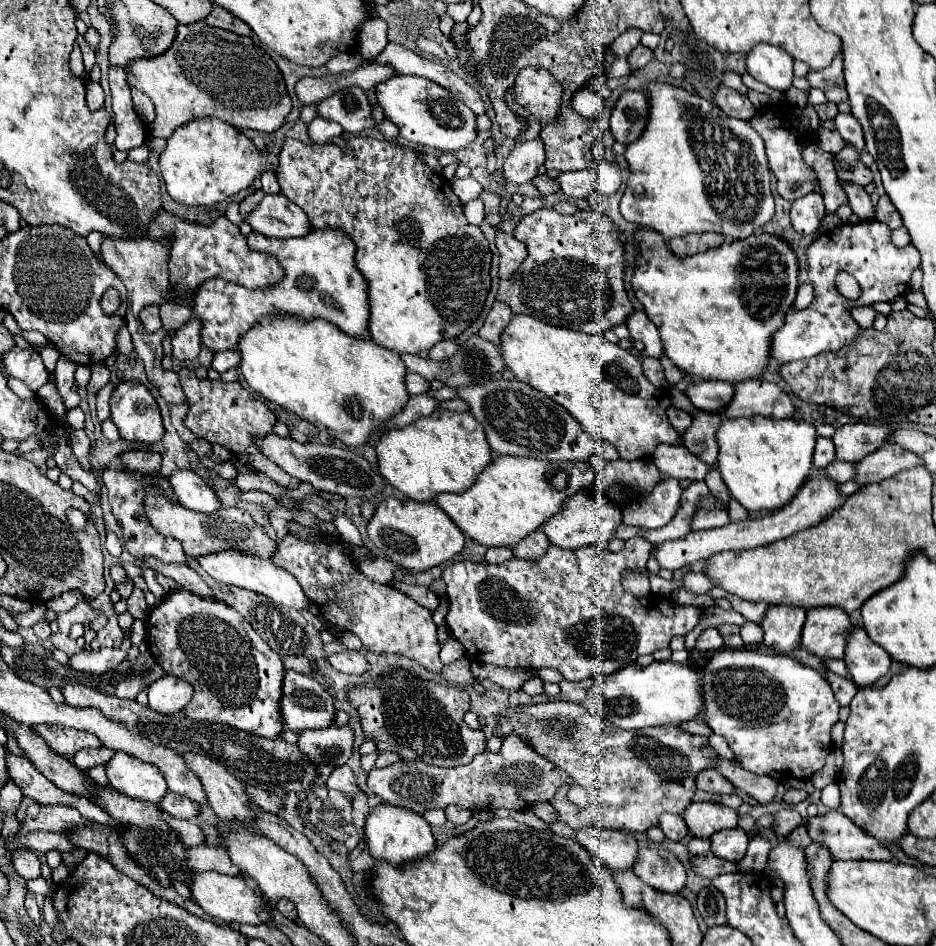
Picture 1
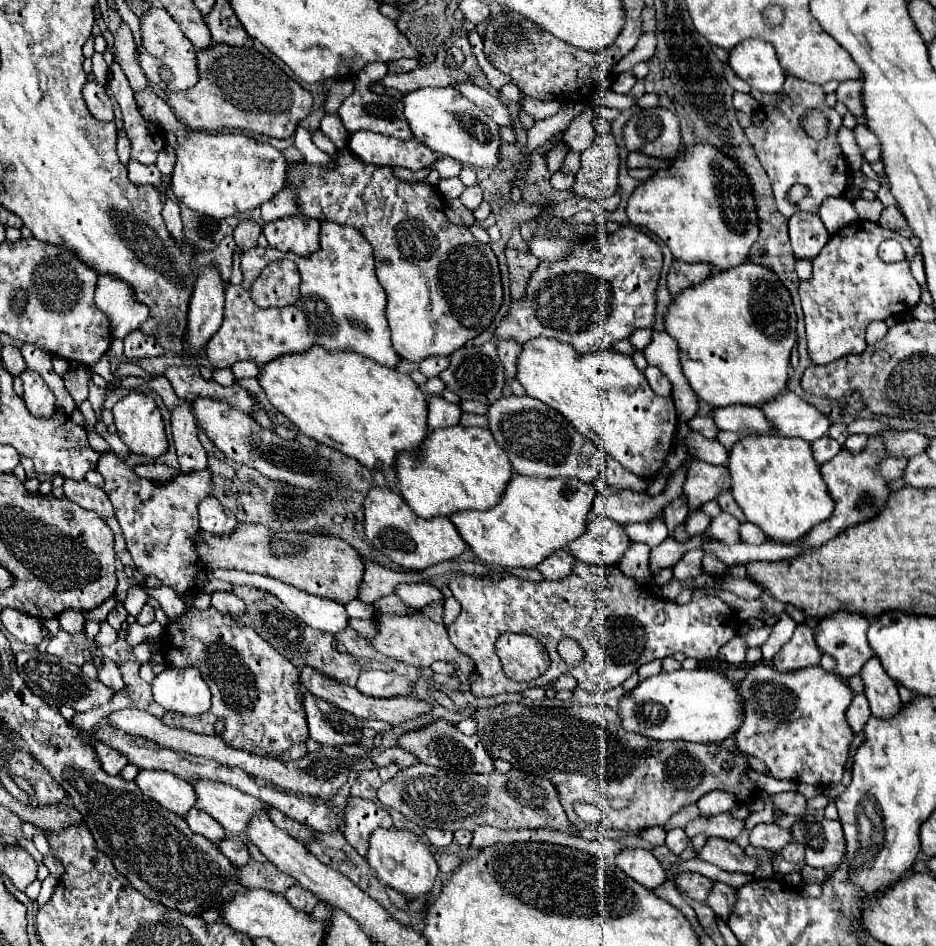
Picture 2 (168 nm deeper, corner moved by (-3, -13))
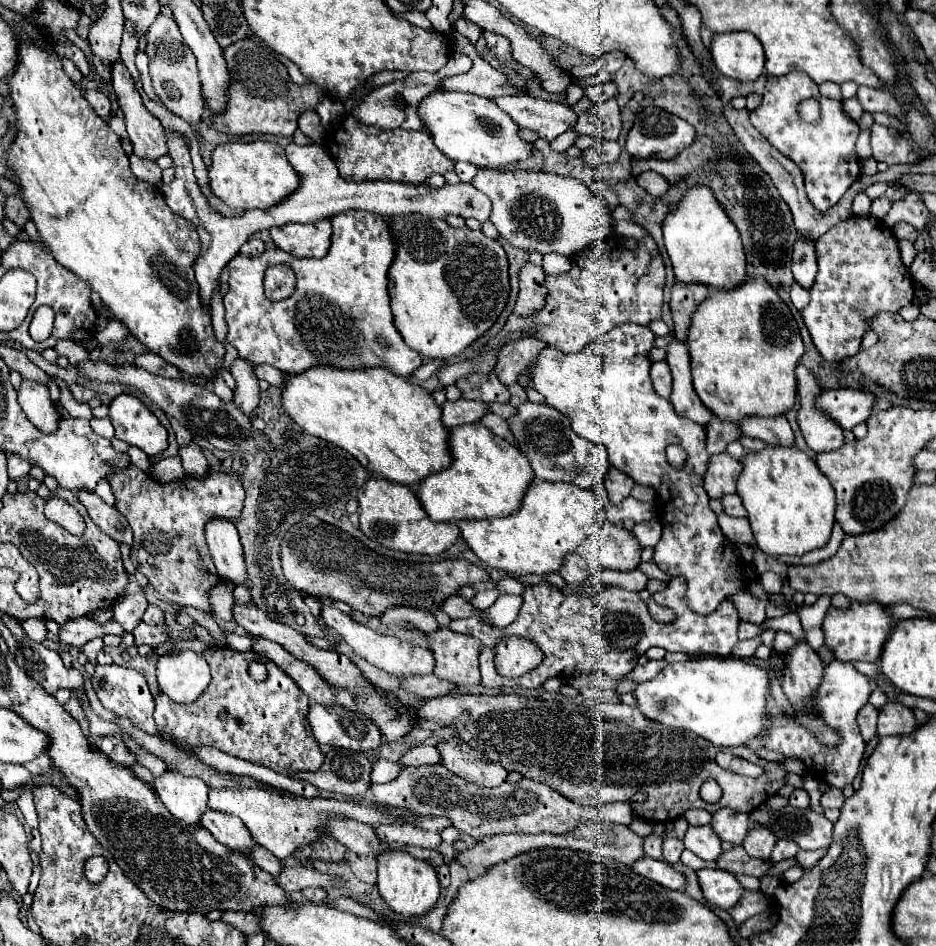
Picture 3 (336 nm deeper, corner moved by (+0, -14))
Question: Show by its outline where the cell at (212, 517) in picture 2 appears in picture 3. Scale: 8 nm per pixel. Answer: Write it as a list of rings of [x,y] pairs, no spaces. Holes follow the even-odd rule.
[[[209,518],[205,524],[205,540],[219,576],[235,584],[243,582],[247,572],[235,524],[225,518]]]

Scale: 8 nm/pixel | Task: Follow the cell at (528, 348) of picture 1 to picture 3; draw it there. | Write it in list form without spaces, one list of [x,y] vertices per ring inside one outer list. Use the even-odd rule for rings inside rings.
[[[619,326],[597,339],[587,350],[579,354],[563,354],[557,348],[543,348],[533,362],[529,374],[529,386],[535,388],[551,408],[559,410],[573,422],[577,436],[583,436],[595,444],[601,444],[615,468],[629,474],[637,484],[657,490],[657,512],[663,520],[663,536],[655,546],[655,564],[669,576],[685,576],[687,580],[687,602],[697,614],[711,614],[719,602],[739,592],[739,562],[733,554],[733,544],[723,536],[717,526],[717,516],[709,508],[709,498],[703,490],[703,474],[707,470],[709,454],[705,450],[705,428],[675,414],[669,400],[659,398],[651,386],[647,358],[653,348],[653,334],[647,326]],[[679,444],[687,452],[683,468],[673,468],[667,462],[665,448]]]

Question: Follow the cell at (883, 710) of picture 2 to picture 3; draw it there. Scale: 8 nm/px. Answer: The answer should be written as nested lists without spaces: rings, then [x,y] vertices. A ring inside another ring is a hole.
[[[887,702],[883,708],[879,708],[879,720],[877,720],[877,734],[889,736],[889,734],[907,734],[917,726],[917,720],[909,708],[905,708],[899,702]]]

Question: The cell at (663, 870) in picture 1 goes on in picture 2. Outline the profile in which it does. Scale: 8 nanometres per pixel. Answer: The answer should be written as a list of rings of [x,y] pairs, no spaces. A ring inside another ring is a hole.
[[[682,873],[678,879],[676,879],[676,885],[682,893],[686,893],[688,897],[704,903],[710,889],[714,887],[714,879],[710,877],[704,877],[700,873]]]

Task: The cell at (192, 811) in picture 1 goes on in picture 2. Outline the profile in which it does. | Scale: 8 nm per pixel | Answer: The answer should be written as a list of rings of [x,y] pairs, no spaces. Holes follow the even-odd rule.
[[[190,809],[184,819],[194,833],[200,833],[214,843],[226,839],[226,831],[222,829],[222,825],[218,825],[218,821],[214,821],[214,817],[210,817],[208,813],[204,813],[200,809]]]

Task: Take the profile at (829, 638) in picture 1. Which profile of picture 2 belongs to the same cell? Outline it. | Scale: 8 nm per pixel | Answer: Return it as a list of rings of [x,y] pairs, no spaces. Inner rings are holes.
[[[846,611],[832,613],[830,617],[824,617],[816,625],[816,629],[814,629],[816,643],[822,653],[828,653],[838,661],[838,675],[842,675],[842,677],[858,675],[862,665],[874,655],[872,647],[868,643],[868,637],[866,637],[868,627],[870,627],[870,623],[866,617],[862,617],[860,613],[846,613]]]

